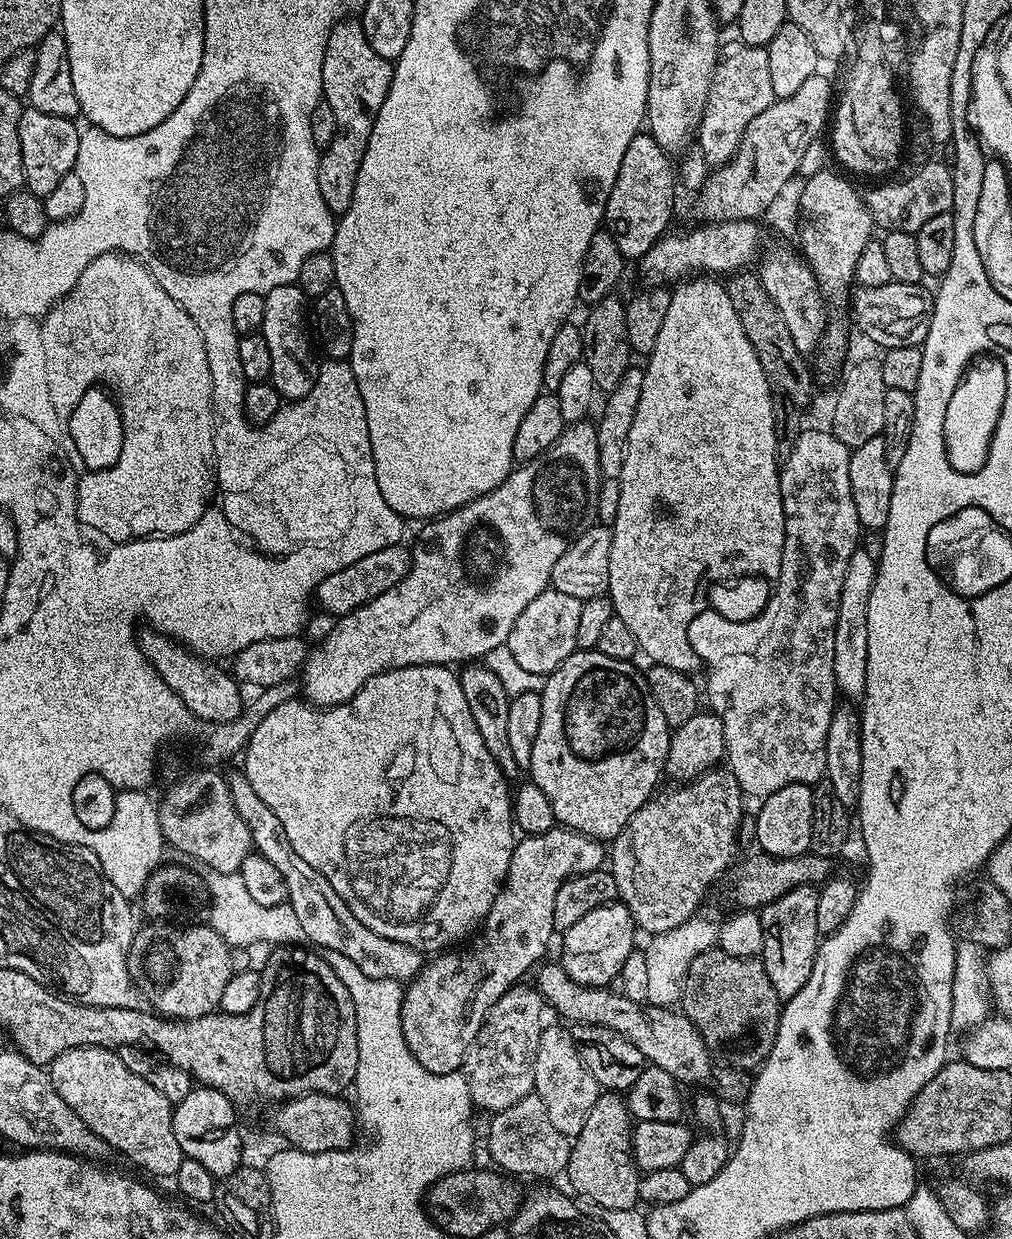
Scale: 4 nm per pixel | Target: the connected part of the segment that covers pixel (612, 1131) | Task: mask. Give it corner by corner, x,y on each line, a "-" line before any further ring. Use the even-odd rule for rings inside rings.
612,1090
601,1091
590,1118
586,1118
586,1126
582,1126
580,1133
572,1140
566,1177
572,1183
571,1191
577,1197
585,1196
593,1200
597,1209
626,1210
637,1207
641,1173
632,1157
633,1127
632,1111
628,1109
627,1099

